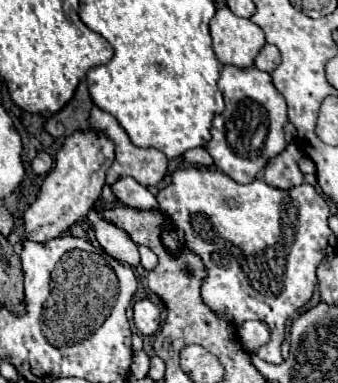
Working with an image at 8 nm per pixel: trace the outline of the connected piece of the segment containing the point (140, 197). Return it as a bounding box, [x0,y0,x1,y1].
[111,176,157,210]

